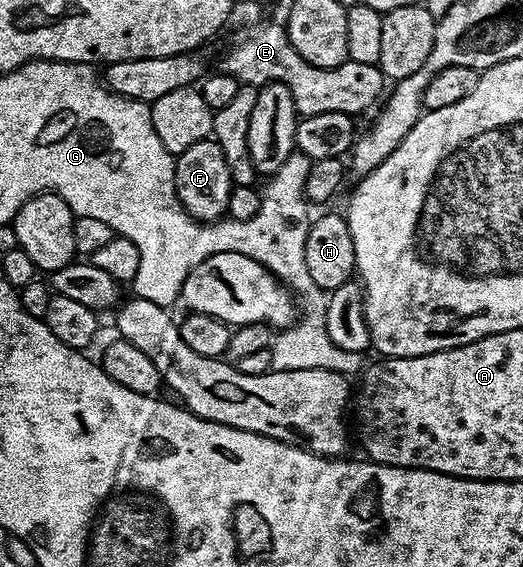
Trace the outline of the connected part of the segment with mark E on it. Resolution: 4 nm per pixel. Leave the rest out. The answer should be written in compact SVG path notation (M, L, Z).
M282 23L259 24L256 28L249 29L224 54L221 68L222 71L227 72L229 75L236 76L240 84L254 84L256 86L284 84L289 86L289 94L293 94L295 111L300 117L312 116L313 114L349 114L352 118L355 118L358 117L358 112L373 107L375 99L379 95L381 95L380 97L384 95L383 84L385 85L385 77L378 64L353 62L347 59L344 64L336 68L313 66L309 62L305 62L305 58L301 58L301 54L297 54L297 50L293 50L293 42L289 42L286 27Z

